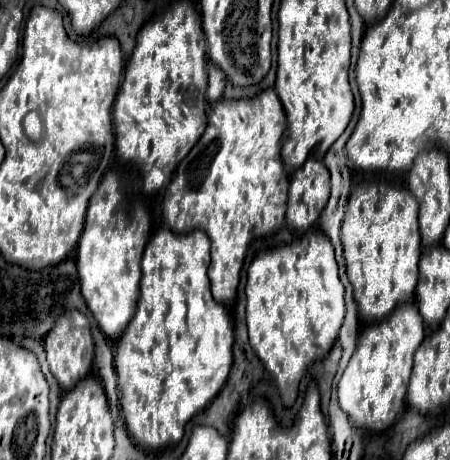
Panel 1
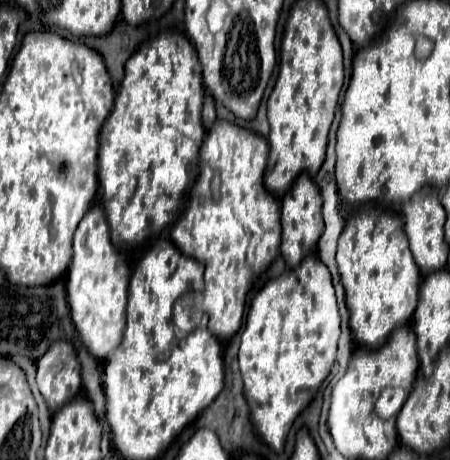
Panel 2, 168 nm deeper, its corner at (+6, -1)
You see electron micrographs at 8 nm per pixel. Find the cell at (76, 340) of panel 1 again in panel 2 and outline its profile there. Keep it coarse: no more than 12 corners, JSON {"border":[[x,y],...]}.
{"border":[[73,342],[37,360],[37,386],[53,412],[81,392]]}

